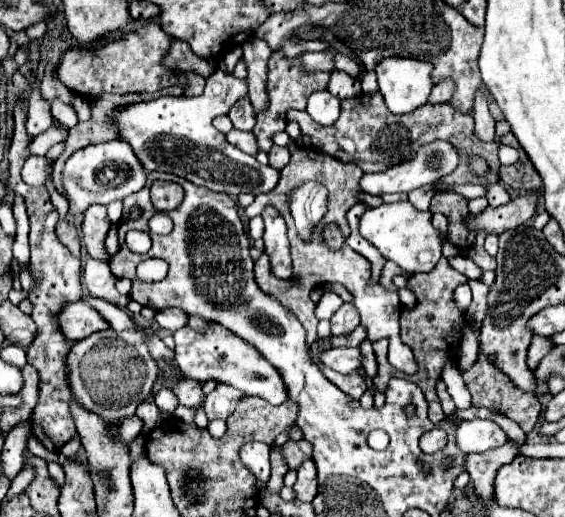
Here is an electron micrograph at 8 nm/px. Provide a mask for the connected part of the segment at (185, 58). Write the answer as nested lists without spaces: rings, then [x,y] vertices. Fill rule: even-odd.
[[[180,39],[172,41],[172,47],[168,51],[168,59],[164,59],[164,63],[166,63],[166,67],[174,67],[176,71],[194,71],[194,73],[200,73],[202,77],[208,77],[216,71],[216,61],[198,57],[188,47],[188,43],[184,43]]]

